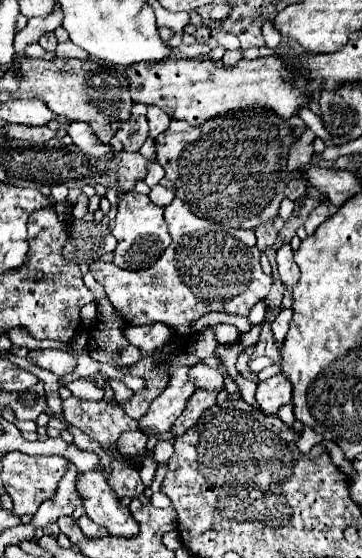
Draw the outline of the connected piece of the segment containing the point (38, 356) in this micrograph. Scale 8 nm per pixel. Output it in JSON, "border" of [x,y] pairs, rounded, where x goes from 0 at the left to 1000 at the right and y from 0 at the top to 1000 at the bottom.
{"border":[[[110,625],[83,627],[75,636],[77,647],[88,647],[105,658],[122,658],[155,672],[182,672],[204,665],[210,647],[199,643],[199,636],[188,629],[171,625]]]}

